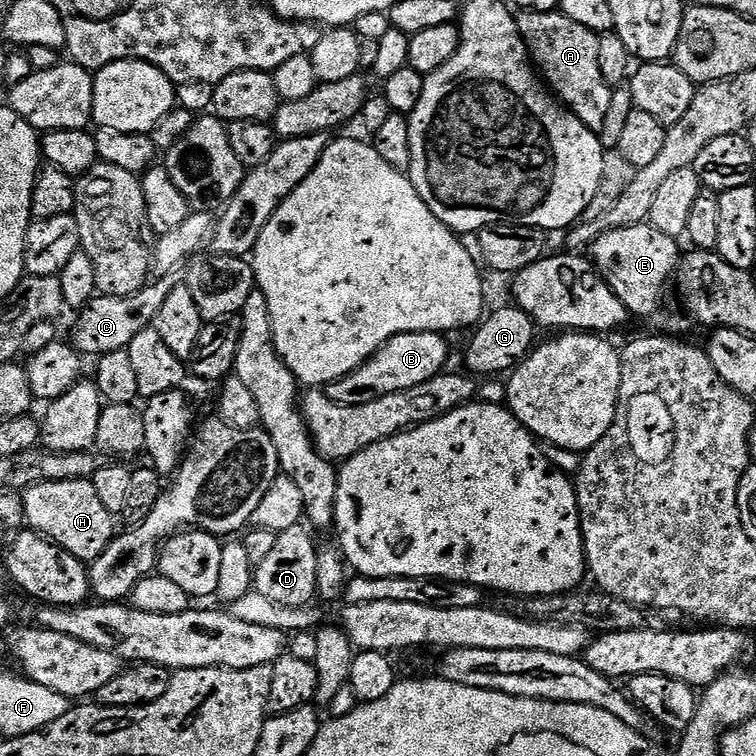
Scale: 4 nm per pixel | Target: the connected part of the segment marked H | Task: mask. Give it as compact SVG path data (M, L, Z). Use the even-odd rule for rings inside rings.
M91 480L46 482L24 489L22 499L25 521L41 536L80 560L97 560L113 538L113 513L108 512L106 506L102 506L102 501L98 499L98 490L94 490Z

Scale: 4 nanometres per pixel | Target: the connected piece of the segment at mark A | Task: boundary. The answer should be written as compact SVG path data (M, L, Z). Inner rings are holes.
M557 10L555 12L523 12L516 16L520 37L528 48L531 63L538 69L543 83L558 97L561 104L573 112L594 133L606 122L606 113L614 106L613 85L602 78L598 66L600 36L579 25Z

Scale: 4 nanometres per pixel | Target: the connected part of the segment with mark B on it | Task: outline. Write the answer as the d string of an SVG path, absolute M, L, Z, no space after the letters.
M407 332L390 338L370 359L362 362L358 370L327 385L330 402L338 402L342 406L366 406L366 402L374 402L374 398L398 394L398 390L410 390L410 386L430 382L430 378L449 367L448 344L444 340L447 339L438 332Z

